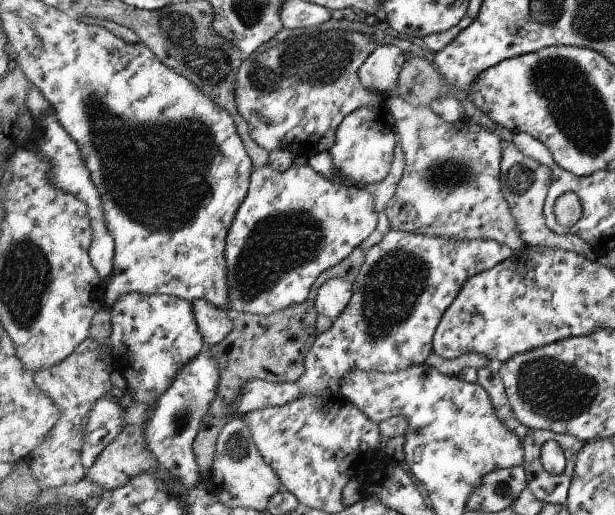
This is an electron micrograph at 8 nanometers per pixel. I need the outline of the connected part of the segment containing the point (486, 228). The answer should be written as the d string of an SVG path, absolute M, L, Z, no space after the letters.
M398 95L384 101L395 118L394 129L398 133L398 144L406 156L403 180L399 182L395 198L387 206L391 230L452 240L494 240L504 243L504 246L509 246L512 250L527 246L515 214L500 188L501 138L467 119L446 122L431 107L412 106Z

